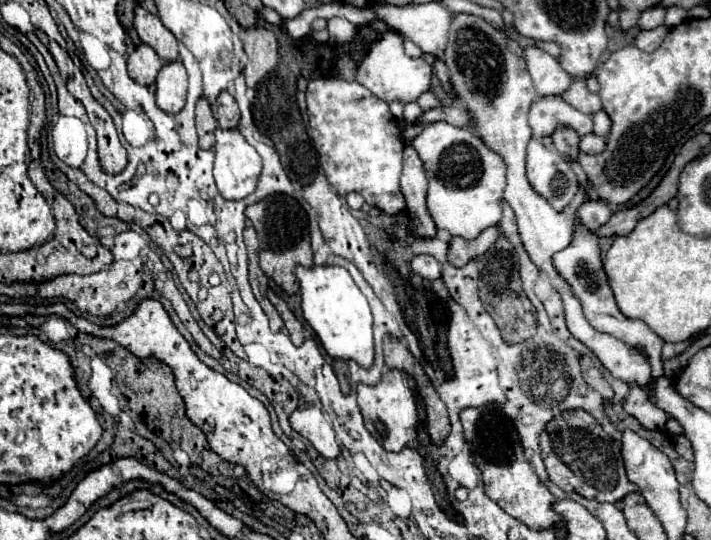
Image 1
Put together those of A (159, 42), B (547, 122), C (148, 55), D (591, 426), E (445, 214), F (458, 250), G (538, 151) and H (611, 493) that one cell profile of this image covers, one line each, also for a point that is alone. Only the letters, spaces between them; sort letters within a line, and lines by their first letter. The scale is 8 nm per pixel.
A
B
C
D H
E
F
G

